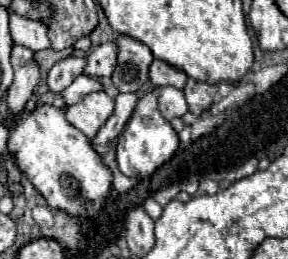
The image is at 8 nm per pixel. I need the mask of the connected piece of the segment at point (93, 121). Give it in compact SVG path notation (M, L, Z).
M97 91L83 97L83 101L67 107L65 113L67 121L73 127L77 127L87 139L93 139L97 131L103 127L103 123L111 117L113 109L115 101L105 91Z

